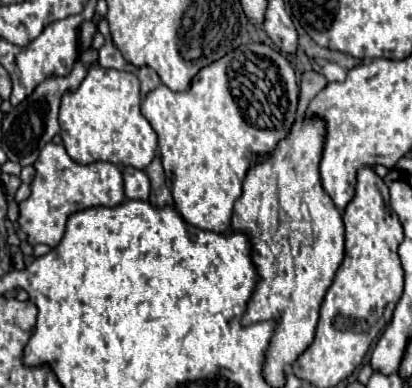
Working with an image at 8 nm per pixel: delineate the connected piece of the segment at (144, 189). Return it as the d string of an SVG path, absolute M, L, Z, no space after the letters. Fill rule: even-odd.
M122 167L122 175L124 175L124 191L128 199L142 199L146 201L150 195L150 179L142 169L132 169Z

